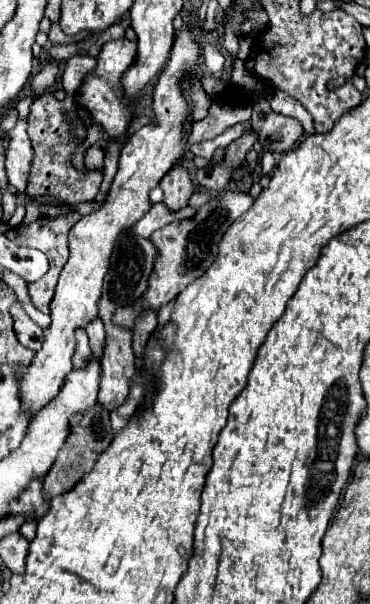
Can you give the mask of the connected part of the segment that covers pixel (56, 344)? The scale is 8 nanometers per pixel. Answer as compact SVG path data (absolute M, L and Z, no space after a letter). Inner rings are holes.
M192 26L182 30L180 36L176 38L168 66L160 74L158 84L154 88L154 102L152 102L154 124L134 132L132 138L122 148L118 174L114 176L108 198L96 212L80 218L76 226L72 226L72 232L68 232L70 258L60 274L56 294L50 304L52 326L44 330L44 344L34 354L26 374L22 376L20 398L24 398L22 402L28 412L38 412L40 408L44 408L60 392L60 386L64 386L66 376L72 370L72 356L76 348L74 332L78 326L88 326L98 316L102 280L104 274L108 272L110 254L114 250L118 234L130 228L132 224L136 224L152 208L148 200L150 190L158 186L158 182L168 174L168 170L172 170L172 166L176 166L178 158L182 156L182 146L186 138L184 122L188 122L190 104L180 92L180 82L196 68L200 60L200 46L196 42L196 34L198 30Z

